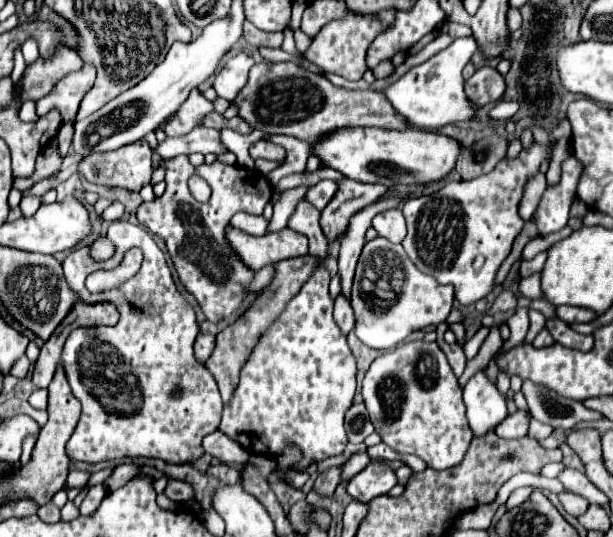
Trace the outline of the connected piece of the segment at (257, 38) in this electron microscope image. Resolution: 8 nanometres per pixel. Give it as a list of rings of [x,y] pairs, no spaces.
[[[250,21],[244,23],[244,39],[252,45],[252,47],[280,47],[284,35],[278,33],[266,33],[256,29]]]

